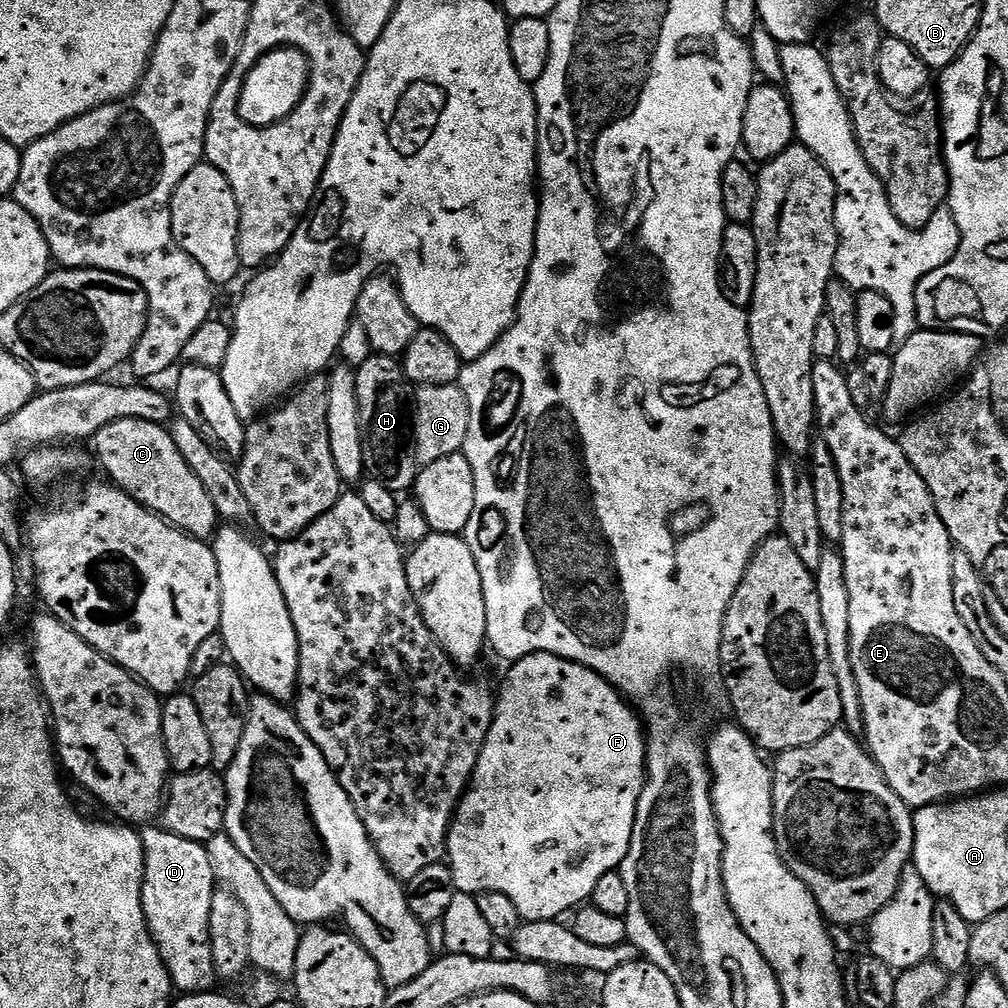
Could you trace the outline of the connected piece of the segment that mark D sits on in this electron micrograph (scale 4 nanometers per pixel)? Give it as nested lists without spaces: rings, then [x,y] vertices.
[[[163,827],[143,829],[143,912],[148,931],[171,976],[173,987],[182,994],[206,992],[217,981],[210,948],[210,909],[218,881],[205,845],[182,838]]]

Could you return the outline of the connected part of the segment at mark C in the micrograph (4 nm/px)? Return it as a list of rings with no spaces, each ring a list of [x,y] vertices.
[[[134,418],[110,422],[110,426],[102,426],[102,430],[96,432],[95,444],[96,456],[100,459],[101,466],[108,471],[107,479],[126,495],[132,496],[141,506],[155,512],[175,528],[181,528],[189,536],[197,536],[203,541],[215,537],[218,531],[218,517],[214,502],[210,502],[210,494],[206,494],[206,486],[198,482],[194,470],[186,466],[186,458],[178,454],[178,446],[174,446],[172,433],[165,425]]]

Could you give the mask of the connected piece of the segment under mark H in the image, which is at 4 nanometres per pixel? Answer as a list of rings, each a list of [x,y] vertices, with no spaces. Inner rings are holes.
[[[373,354],[356,369],[364,463],[375,479],[397,494],[404,494],[415,485],[422,467],[416,457],[416,409],[409,384],[401,361],[394,356]]]

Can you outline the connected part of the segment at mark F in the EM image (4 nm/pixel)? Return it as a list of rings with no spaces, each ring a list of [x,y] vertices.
[[[536,652],[533,656],[515,661],[509,668],[512,669],[509,670],[500,692],[498,688],[498,695],[495,697],[496,711],[490,734],[486,734],[484,749],[478,758],[478,766],[468,789],[460,799],[456,813],[452,815],[452,825],[448,827],[446,863],[454,874],[457,892],[501,892],[506,894],[506,898],[510,898],[510,902],[514,902],[514,906],[518,906],[521,921],[555,920],[563,917],[563,912],[571,913],[585,902],[591,901],[594,886],[598,886],[598,878],[602,878],[602,874],[617,871],[626,858],[632,841],[638,802],[646,779],[646,728],[637,709],[617,692],[613,684],[609,684],[586,666],[575,664],[572,660],[563,660],[560,656],[551,656],[549,652]]]

